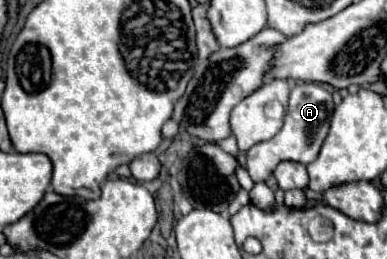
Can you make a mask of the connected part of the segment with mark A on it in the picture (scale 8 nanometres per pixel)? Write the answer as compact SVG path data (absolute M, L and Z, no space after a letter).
M297 83L291 89L291 99L289 99L283 129L273 139L261 141L247 151L245 167L251 175L251 179L265 181L281 161L299 161L303 165L311 163L319 155L319 149L327 137L327 131L331 125L331 115L333 115L333 99L331 99L331 93L323 85Z

